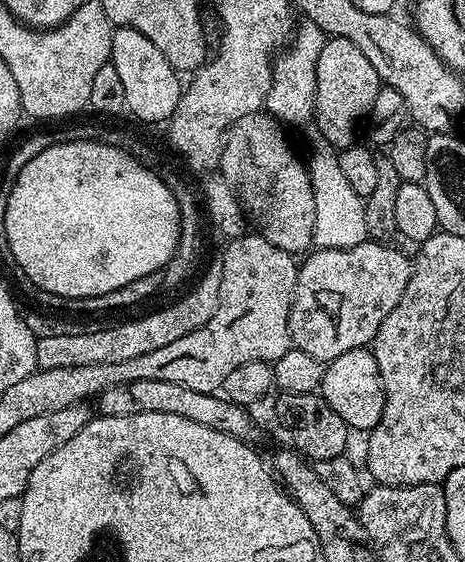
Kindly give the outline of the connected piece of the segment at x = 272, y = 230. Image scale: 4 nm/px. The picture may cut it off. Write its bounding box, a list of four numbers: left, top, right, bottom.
[219,113,316,255]

